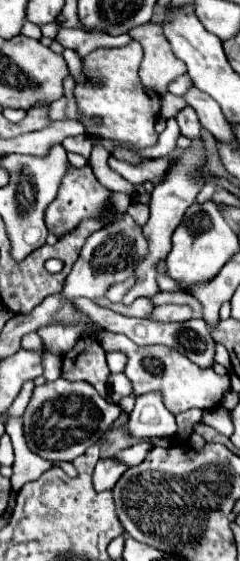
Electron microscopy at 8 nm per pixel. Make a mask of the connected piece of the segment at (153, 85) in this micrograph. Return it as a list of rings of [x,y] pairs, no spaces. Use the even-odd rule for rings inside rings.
[[[145,23],[137,29],[131,29],[129,35],[143,45],[145,57],[139,69],[143,87],[159,95],[165,95],[169,83],[175,81],[179,75],[187,73],[185,63],[173,55],[161,25]]]

